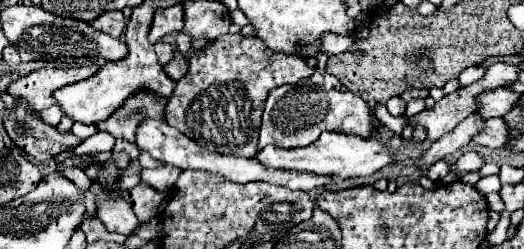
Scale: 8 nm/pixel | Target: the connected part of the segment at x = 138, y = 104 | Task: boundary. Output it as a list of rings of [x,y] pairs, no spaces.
[[[137,93],[129,97],[127,103],[121,109],[117,109],[117,113],[113,113],[107,121],[97,123],[97,129],[133,143],[137,125],[147,117],[161,119],[165,105],[167,105],[167,99],[153,97],[151,93]]]

